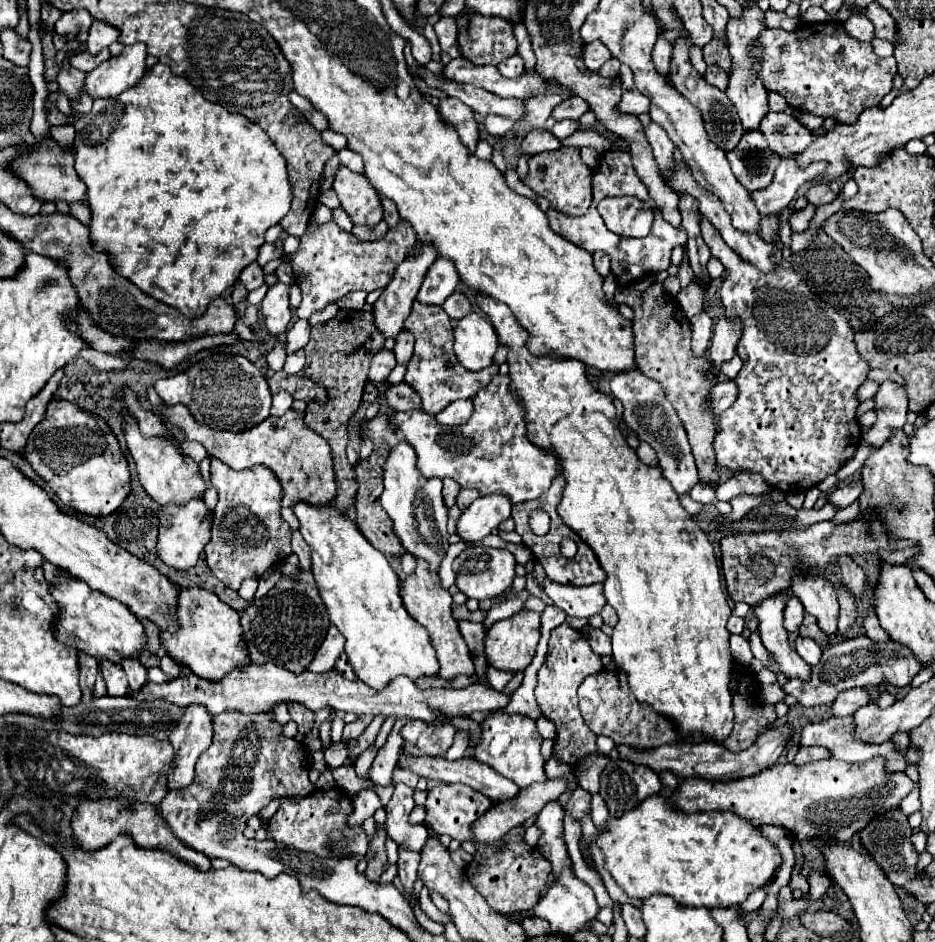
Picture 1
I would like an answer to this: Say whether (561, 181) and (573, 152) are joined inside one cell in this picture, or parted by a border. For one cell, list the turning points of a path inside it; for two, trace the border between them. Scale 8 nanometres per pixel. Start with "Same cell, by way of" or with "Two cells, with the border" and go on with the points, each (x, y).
Same cell, by way of (566, 159)

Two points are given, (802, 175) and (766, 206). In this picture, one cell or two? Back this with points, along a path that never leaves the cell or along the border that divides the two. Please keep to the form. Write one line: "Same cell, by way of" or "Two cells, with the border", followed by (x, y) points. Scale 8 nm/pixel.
Same cell, by way of (788, 196)

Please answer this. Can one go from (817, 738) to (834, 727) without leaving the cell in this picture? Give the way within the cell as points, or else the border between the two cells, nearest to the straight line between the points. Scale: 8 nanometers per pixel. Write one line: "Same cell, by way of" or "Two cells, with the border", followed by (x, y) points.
Same cell, by way of (825, 732)

